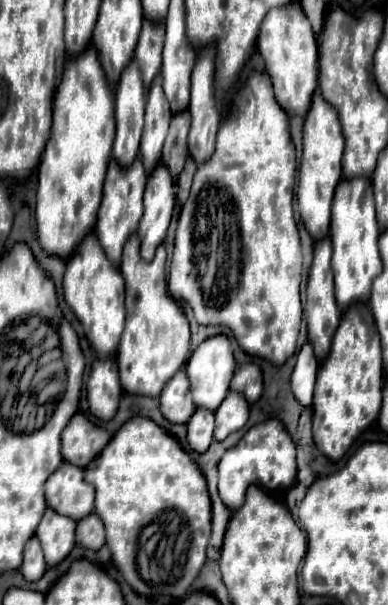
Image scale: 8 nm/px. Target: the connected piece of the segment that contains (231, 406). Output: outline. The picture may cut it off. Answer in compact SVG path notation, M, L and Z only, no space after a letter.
M229 391L221 407L215 411L215 439L225 439L229 433L241 429L249 417L249 403L237 391Z

